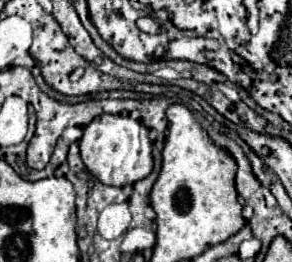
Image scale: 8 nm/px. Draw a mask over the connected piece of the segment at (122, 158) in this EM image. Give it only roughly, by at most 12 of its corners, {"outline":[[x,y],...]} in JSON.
{"outline":[[138,110],[102,114],[79,150],[108,186],[152,172],[152,142]]}

